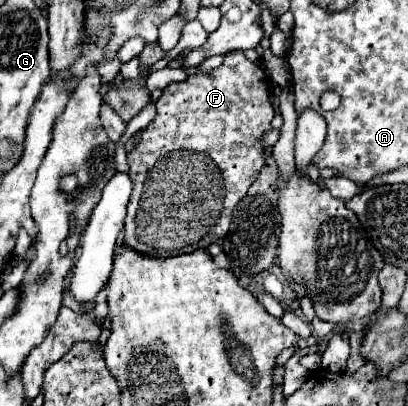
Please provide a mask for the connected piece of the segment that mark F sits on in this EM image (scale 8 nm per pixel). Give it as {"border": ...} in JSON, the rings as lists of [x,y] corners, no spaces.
{"border":[[[239,49],[225,53],[221,67],[211,73],[191,75],[187,81],[171,83],[163,89],[155,119],[141,131],[139,145],[127,153],[129,175],[135,187],[127,205],[123,245],[147,255],[169,257],[207,249],[227,235],[235,203],[245,197],[263,167],[259,137],[271,129],[275,115],[269,93],[271,87],[265,71],[257,63],[247,61]]]}

